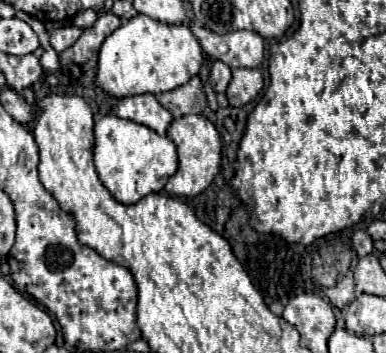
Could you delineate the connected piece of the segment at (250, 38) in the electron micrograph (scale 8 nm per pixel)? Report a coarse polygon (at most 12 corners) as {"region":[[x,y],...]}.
{"region":[[191,29],[211,61],[231,69],[259,67],[263,37]]}

